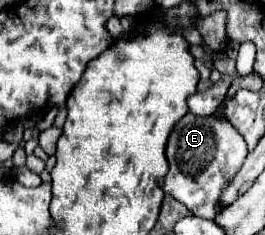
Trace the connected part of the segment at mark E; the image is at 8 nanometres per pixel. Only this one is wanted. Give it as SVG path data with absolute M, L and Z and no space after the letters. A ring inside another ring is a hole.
M187 113L171 131L169 143L167 143L167 161L169 161L169 173L161 179L161 187L167 195L181 201L193 215L203 219L215 219L223 205L221 195L227 189L227 185L233 179L229 169L231 165L243 165L249 149L245 139L229 125L227 119L213 117L193 117L193 113Z

